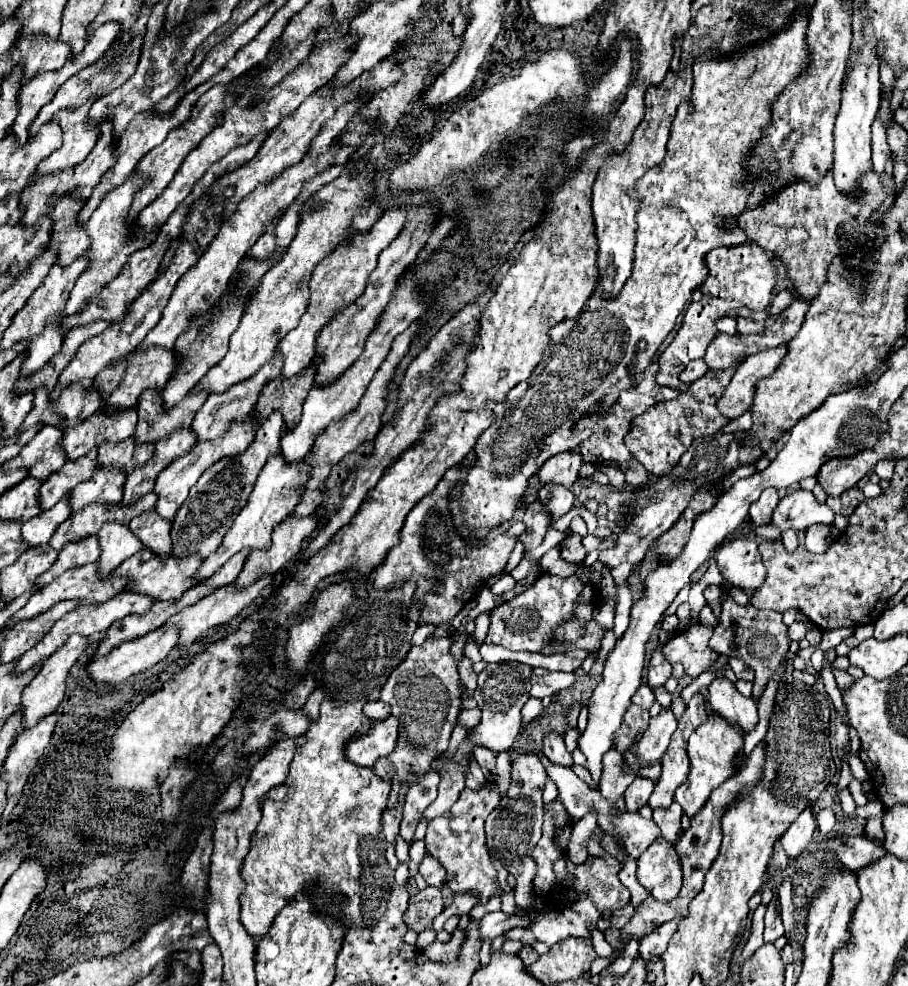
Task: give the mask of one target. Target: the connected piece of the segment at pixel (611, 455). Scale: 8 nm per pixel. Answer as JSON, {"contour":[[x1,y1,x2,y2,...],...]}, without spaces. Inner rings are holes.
{"contour":[[647,367,640,383,634,385,632,389,628,389,628,391,622,391,616,405,604,407,604,409,602,409,602,415,590,413,590,415,584,415,582,419,578,419,576,431,584,431,584,429,590,429,590,431,592,431,592,435,590,435,590,437,584,441,584,445,578,449,578,453,582,453,582,457,584,457,584,461,596,463,598,467,600,467,602,463,616,461,624,473,630,469,630,467,628,467,628,461,630,461,632,453,630,453,630,451,626,449,626,445,624,445,624,435,630,431,630,421,632,421,636,415,642,415,648,407,652,407,652,405,656,405,656,403,660,403,660,401,676,399,676,397,680,395,676,389,658,385,656,382,657,373,658,370,652,370,651,373]]}

